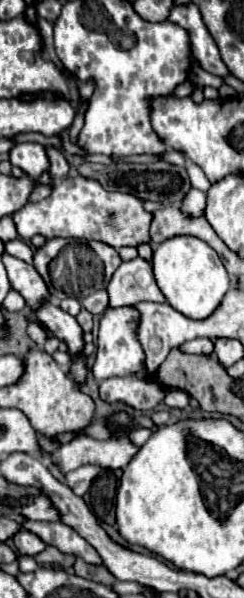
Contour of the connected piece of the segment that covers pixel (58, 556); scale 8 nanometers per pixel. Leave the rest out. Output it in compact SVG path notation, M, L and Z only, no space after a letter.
M50 545L42 553L38 553L34 559L38 561L38 565L58 565L62 569L70 569L74 565L74 555L66 555Z

